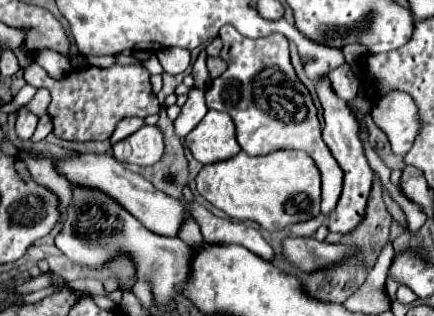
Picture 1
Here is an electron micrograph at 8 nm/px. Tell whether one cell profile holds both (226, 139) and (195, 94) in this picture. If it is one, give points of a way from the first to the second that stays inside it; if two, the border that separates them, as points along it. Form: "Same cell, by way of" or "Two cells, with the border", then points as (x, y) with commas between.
Two cells, with the border (183, 140), (200, 123), (209, 110)

